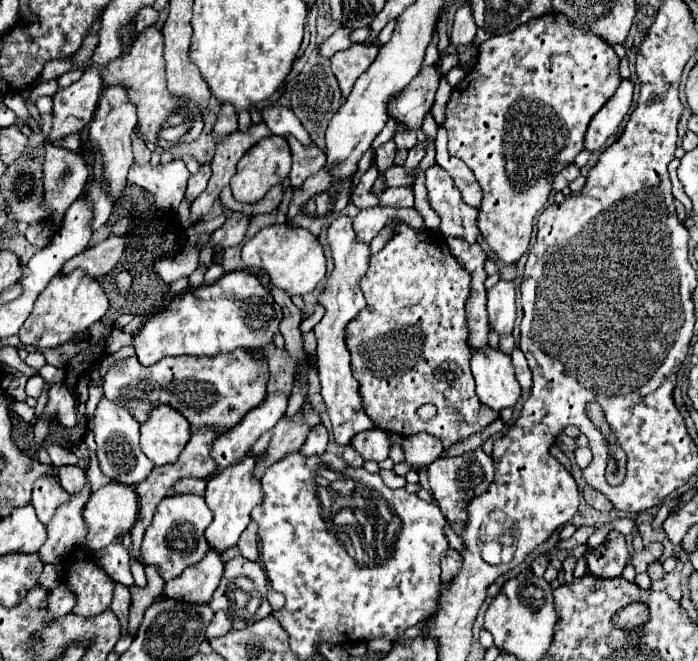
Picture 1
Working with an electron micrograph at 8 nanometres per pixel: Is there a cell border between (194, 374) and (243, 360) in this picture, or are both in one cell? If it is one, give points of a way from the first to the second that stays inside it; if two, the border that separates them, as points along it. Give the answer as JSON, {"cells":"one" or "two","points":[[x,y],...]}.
{"cells":"one","points":[[219,378],[233,371]]}

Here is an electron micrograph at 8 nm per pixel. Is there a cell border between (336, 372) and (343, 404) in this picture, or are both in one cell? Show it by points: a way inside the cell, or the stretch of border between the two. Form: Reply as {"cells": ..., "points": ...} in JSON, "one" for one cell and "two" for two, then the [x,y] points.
{"cells":"one","points":[[343,388]]}

